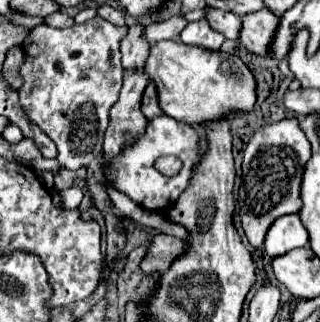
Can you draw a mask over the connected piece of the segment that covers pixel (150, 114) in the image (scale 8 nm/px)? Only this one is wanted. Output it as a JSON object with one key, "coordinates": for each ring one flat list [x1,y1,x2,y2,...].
{"coordinates":[[149,83,149,85,147,85,147,89,145,89,145,93,143,93,141,111,143,111,143,115,145,115,149,121,151,121,153,117,157,117,157,115,161,115,161,113,163,113,163,111,161,111,161,107,159,107,157,91,155,91,155,85,153,85,153,83]]}

